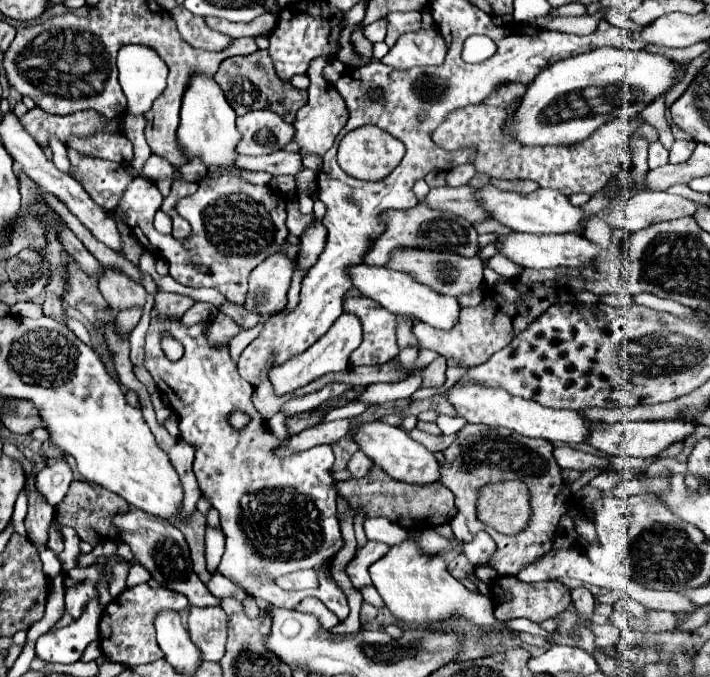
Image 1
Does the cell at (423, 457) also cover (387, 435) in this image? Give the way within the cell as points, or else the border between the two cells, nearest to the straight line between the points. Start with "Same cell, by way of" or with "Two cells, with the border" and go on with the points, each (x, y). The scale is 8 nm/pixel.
Same cell, by way of (403, 453)

